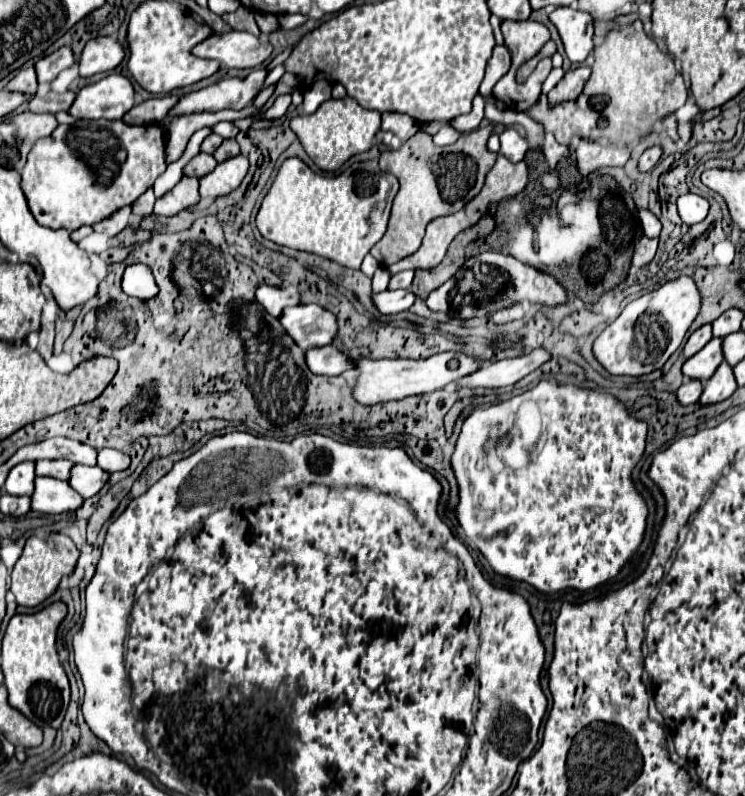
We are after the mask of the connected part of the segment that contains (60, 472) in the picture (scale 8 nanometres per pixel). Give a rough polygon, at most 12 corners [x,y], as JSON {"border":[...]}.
{"border":[[67,459],[37,461],[37,475],[69,479]]}

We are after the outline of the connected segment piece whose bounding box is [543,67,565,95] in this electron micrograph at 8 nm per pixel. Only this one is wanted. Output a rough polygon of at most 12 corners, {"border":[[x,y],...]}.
{"border":[[561,67],[553,69],[543,83],[547,95],[565,75]]}

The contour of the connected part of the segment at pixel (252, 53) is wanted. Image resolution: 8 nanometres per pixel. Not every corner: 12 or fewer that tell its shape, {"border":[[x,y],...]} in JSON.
{"border":[[247,31],[213,33],[195,57],[251,69],[271,55]]}

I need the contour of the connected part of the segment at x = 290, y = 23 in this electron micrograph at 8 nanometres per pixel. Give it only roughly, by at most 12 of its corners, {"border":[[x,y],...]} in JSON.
{"border":[[279,15],[281,29],[295,29],[307,21],[305,15]]}

